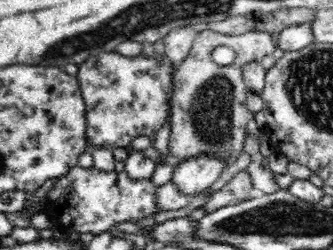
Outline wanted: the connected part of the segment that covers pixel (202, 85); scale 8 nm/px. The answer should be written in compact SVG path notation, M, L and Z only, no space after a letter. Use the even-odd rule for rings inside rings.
M206 29L197 34L187 58L173 70L168 151L177 157L178 162L209 155L223 159L228 165L244 152L244 142L248 135L247 124L252 113L245 104L248 86L243 80L241 66L251 60L261 61L265 54L273 54L271 33L266 31L224 35ZM216 46L233 48L235 58L232 64L220 66L213 62L211 51Z

